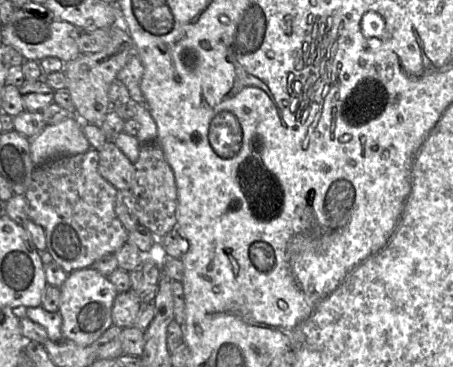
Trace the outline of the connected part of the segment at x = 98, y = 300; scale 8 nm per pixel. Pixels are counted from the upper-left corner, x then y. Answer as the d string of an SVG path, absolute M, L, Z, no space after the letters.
M93 267L75 270L68 274L60 291L58 312L62 317L63 339L89 346L113 325L111 312L118 291L107 277Z

